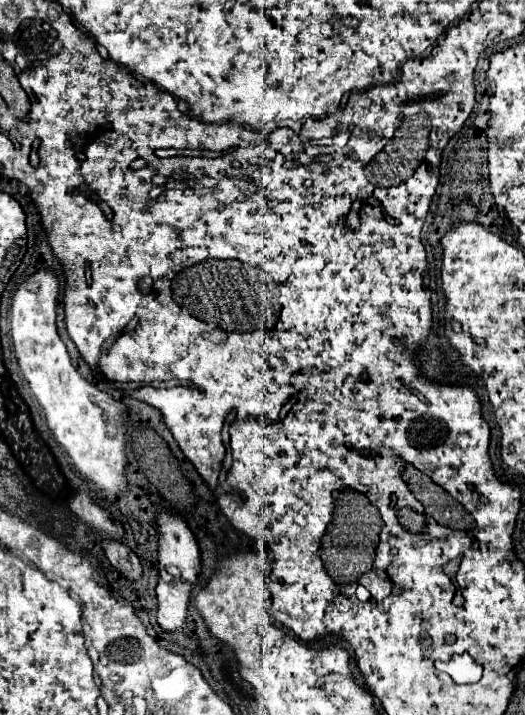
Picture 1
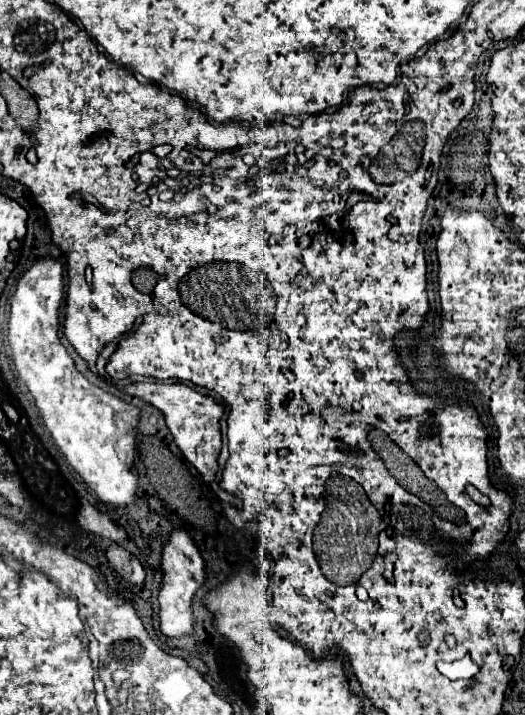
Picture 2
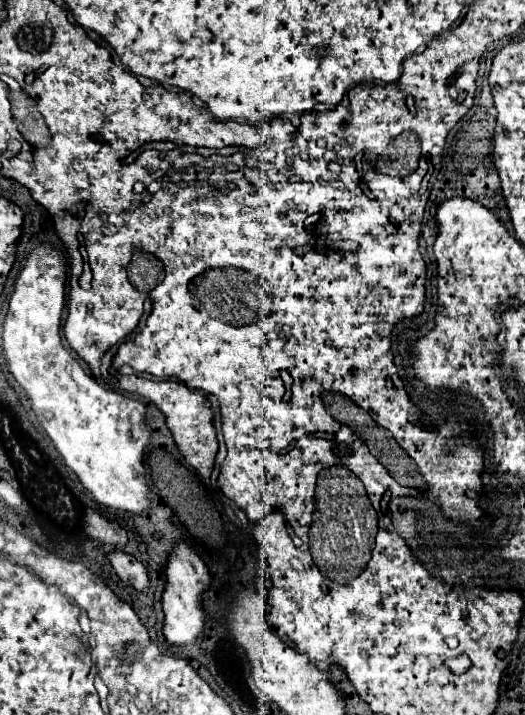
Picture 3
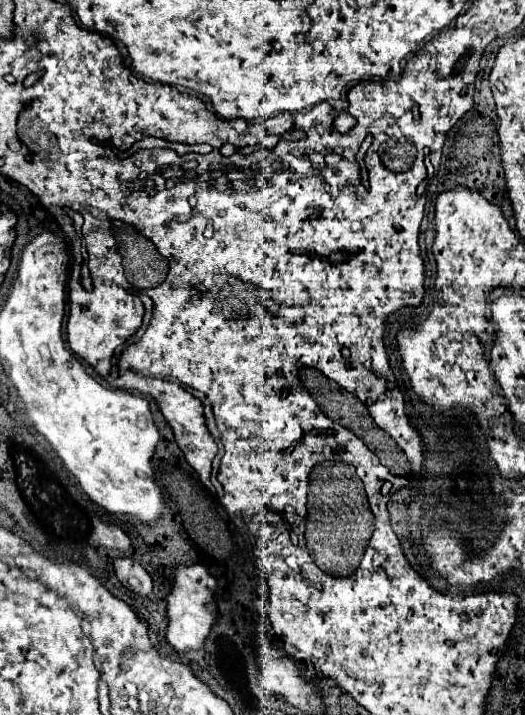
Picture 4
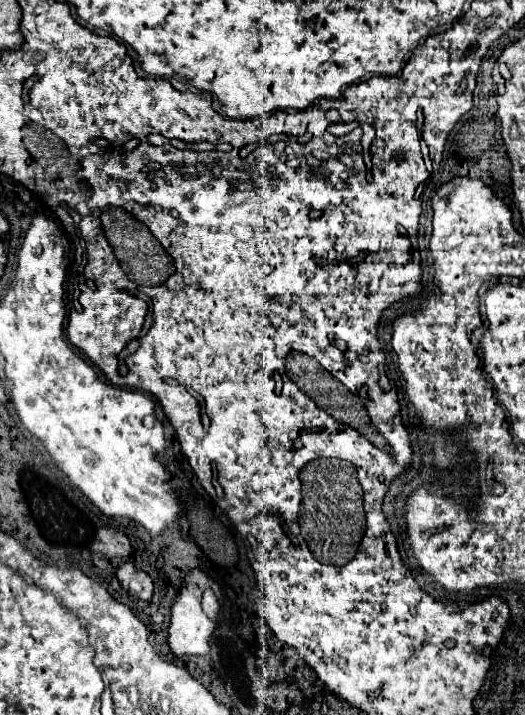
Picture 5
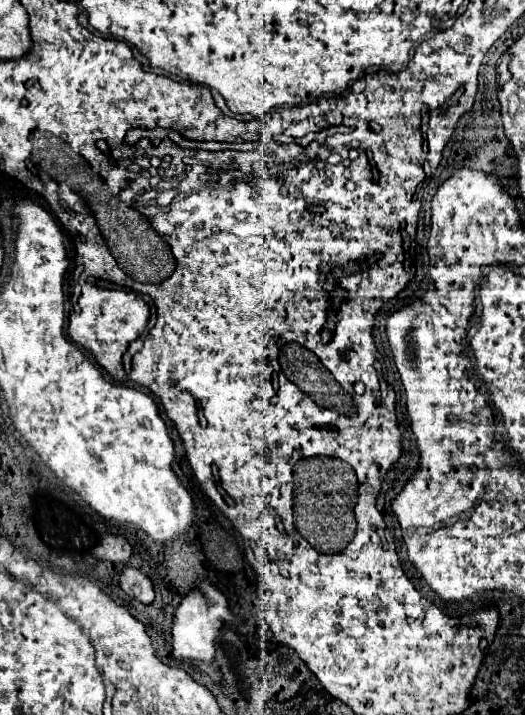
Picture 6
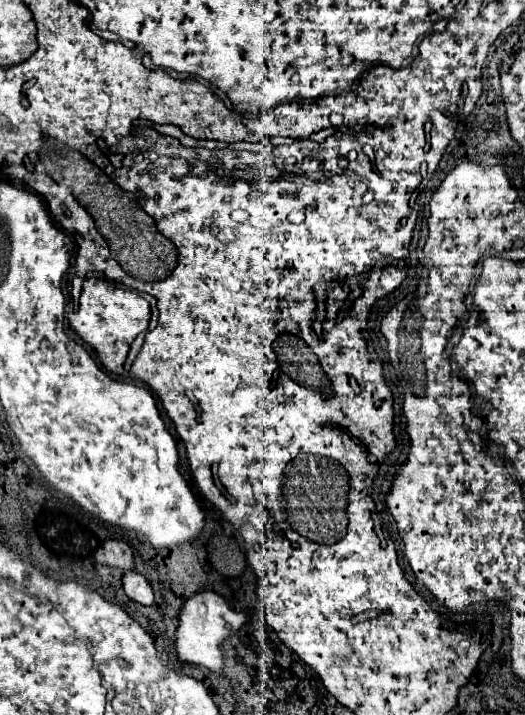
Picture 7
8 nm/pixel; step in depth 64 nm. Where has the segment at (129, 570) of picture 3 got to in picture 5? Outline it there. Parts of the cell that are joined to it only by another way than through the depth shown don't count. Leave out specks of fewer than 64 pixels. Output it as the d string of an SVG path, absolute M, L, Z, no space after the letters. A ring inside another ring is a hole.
M124 562L116 570L116 576L128 594L146 602L152 598L152 578L132 562Z

